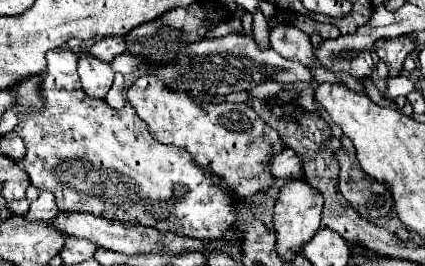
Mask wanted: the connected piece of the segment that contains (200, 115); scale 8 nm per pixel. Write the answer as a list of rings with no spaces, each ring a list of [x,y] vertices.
[[[142,75],[128,89],[128,101],[136,109],[138,117],[148,125],[148,133],[166,145],[176,145],[192,153],[194,161],[200,161],[212,175],[226,181],[226,185],[240,197],[252,197],[260,191],[268,191],[274,183],[270,173],[270,159],[282,153],[284,143],[280,135],[266,125],[256,111],[246,103],[208,103],[196,105],[184,93],[172,93],[164,89],[152,75]]]

